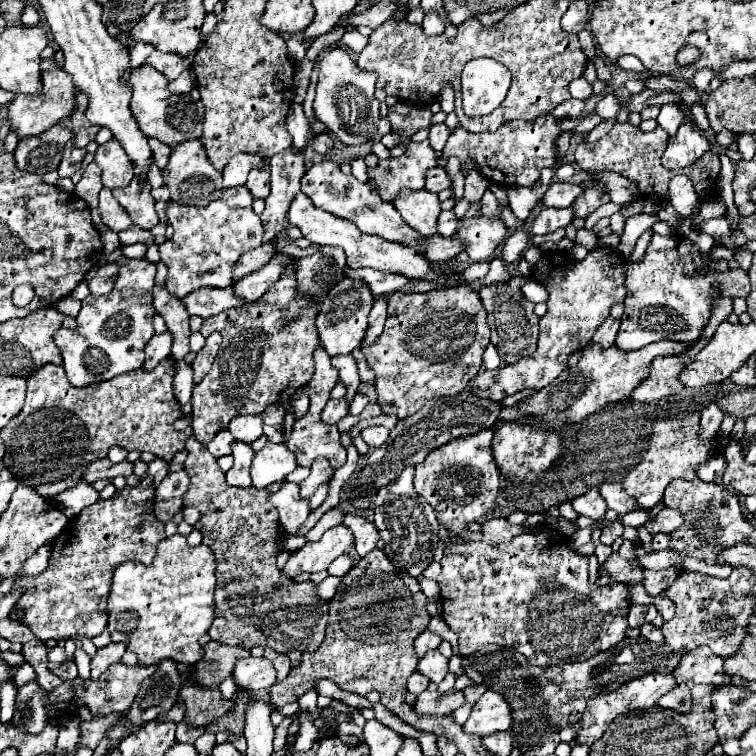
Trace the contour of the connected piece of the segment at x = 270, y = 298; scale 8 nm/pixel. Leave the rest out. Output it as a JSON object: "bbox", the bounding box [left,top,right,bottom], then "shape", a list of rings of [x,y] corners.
{"bbox":[192,266,320,444],"shape":[[[288,266],[284,276],[256,302],[204,320],[202,336],[220,332],[224,340],[212,370],[192,392],[192,430],[198,442],[208,444],[238,414],[262,414],[270,404],[290,402],[312,380],[312,352],[320,346],[316,332],[320,306],[318,296],[300,294],[296,286],[296,266]]]}

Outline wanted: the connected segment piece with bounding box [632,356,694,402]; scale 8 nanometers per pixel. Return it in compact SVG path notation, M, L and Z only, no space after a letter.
M664 356L652 362L652 376L644 380L634 392L632 400L636 402L652 402L664 396L672 396L680 392L684 386L680 384L680 372L692 362L694 358L680 358L680 356Z

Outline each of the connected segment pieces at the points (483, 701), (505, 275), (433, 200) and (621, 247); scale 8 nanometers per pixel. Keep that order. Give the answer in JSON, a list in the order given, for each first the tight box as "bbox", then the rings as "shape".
[{"bbox":[464,690,512,736],"shape":[[[488,690],[488,694],[482,694],[474,704],[468,722],[464,724],[464,730],[470,734],[488,736],[492,732],[510,730],[510,726],[512,726],[512,712],[504,694]]]},{"bbox":[466,258,512,290],"shape":[[[492,258],[488,274],[486,274],[484,278],[480,278],[480,280],[466,282],[466,284],[468,284],[468,288],[472,288],[472,290],[478,290],[478,288],[484,288],[484,286],[492,286],[492,284],[506,282],[506,280],[510,280],[510,278],[512,278],[512,274],[506,270],[506,264],[504,264],[504,260],[502,260],[502,258]]]},{"bbox":[392,190,440,236],"shape":[[[404,190],[392,200],[404,222],[422,236],[436,234],[436,220],[440,214],[440,200],[428,190]]]},{"bbox":[616,214,658,258],"shape":[[[638,214],[629,217],[626,220],[624,231],[616,250],[618,250],[624,258],[628,258],[628,256],[632,254],[632,248],[636,246],[636,240],[640,238],[640,234],[642,234],[644,230],[652,228],[656,220],[658,220],[658,216],[648,216],[648,214]]]}]

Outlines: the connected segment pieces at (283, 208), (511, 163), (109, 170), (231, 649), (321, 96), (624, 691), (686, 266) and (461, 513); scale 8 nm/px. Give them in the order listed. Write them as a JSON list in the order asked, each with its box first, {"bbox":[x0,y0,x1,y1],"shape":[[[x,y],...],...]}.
[{"bbox":[260,148,304,240],"shape":[[[292,148],[270,158],[270,196],[266,198],[266,208],[260,216],[264,240],[270,240],[284,230],[292,196],[300,192],[300,178],[304,172],[304,154],[296,154]]]},{"bbox":[442,114,564,188],"shape":[[[548,114],[538,118],[534,124],[506,124],[496,132],[486,132],[486,134],[470,134],[464,128],[458,128],[456,132],[450,134],[446,142],[446,152],[442,150],[442,160],[448,160],[450,156],[460,158],[462,162],[462,172],[466,176],[466,162],[472,162],[474,168],[486,176],[490,182],[496,182],[500,186],[526,186],[532,188],[536,180],[540,178],[540,170],[546,166],[556,166],[558,164],[558,154],[556,154],[556,140],[564,130],[558,128],[558,120]]]},{"bbox":[94,140,134,188],"shape":[[[108,140],[98,146],[94,162],[102,170],[102,184],[106,188],[124,188],[134,178],[134,166],[118,140]]]},{"bbox":[192,642,250,688],"shape":[[[208,642],[204,646],[204,656],[198,664],[192,668],[194,682],[198,686],[214,688],[222,680],[226,680],[232,674],[232,668],[236,664],[236,658],[248,658],[250,650],[240,646],[224,646],[218,642]]]},{"bbox":[314,48,380,144],"shape":[[[332,48],[320,54],[320,76],[316,86],[314,112],[320,122],[324,122],[342,144],[364,144],[370,142],[378,132],[380,102],[374,98],[376,74],[360,70],[346,50]]]},{"bbox":[576,674,674,746],"shape":[[[648,674],[644,678],[636,678],[636,680],[630,680],[626,684],[622,684],[618,690],[614,692],[608,692],[608,694],[598,694],[598,696],[592,696],[586,704],[586,710],[584,714],[580,716],[580,720],[576,722],[576,742],[578,744],[588,744],[592,746],[606,730],[608,726],[612,724],[614,718],[622,716],[622,714],[628,714],[632,710],[648,710],[652,708],[658,698],[662,694],[666,694],[668,690],[674,688],[674,676],[672,674]]]},{"bbox":[616,232,722,350],"shape":[[[678,232],[670,236],[654,234],[640,262],[626,260],[626,310],[616,338],[620,350],[638,350],[660,340],[692,346],[702,336],[702,328],[712,316],[714,302],[718,302],[722,294],[716,288],[716,272],[710,270],[710,262],[714,260],[710,252],[702,256],[704,274],[692,262],[692,252],[692,242]]]},{"bbox":[416,430,500,536],"shape":[[[484,430],[472,436],[450,440],[444,444],[444,448],[436,448],[432,456],[426,456],[426,460],[416,466],[416,492],[428,500],[438,516],[438,522],[442,522],[454,536],[466,530],[468,522],[480,520],[494,506],[500,476],[490,450],[492,434],[492,430]]]}]

